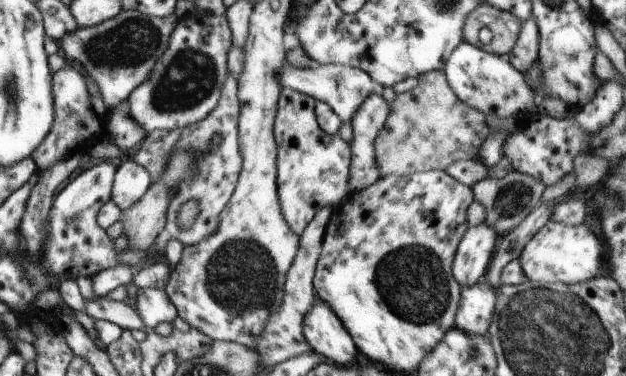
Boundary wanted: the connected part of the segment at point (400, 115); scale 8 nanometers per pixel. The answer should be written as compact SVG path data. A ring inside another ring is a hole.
M430 71L417 79L416 87L400 93L389 103L388 119L375 139L380 178L392 174L410 176L413 172L446 171L456 161L478 160L480 147L488 135L492 135L485 115L456 97L444 71Z

